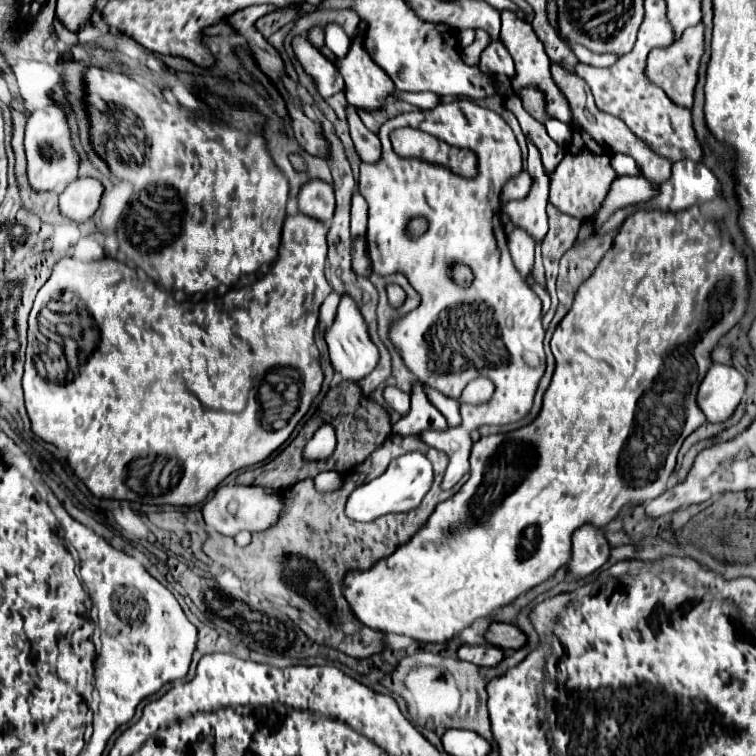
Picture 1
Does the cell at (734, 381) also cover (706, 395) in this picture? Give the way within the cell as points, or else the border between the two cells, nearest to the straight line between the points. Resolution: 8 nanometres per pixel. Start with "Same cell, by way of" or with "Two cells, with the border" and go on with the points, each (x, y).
Same cell, by way of (722, 385)

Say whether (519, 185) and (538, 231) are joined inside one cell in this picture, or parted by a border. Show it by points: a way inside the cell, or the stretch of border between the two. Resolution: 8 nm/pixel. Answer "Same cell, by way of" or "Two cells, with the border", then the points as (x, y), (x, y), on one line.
Two cells, with the border (502, 210), (507, 202), (511, 202), (511, 200), (522, 201), (530, 193), (532, 180), (527, 169)

